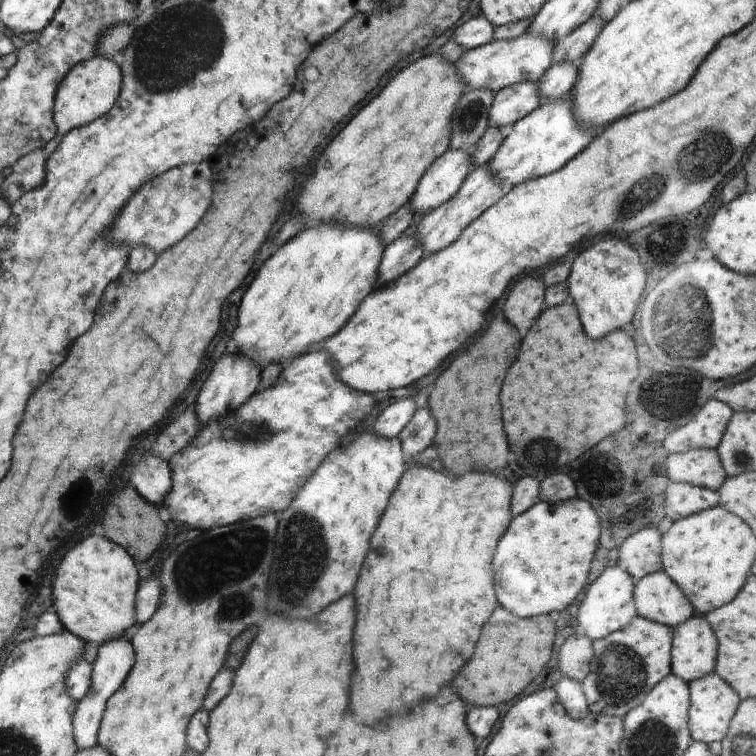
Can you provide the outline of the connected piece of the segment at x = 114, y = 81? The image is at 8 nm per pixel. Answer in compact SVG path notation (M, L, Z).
M98 54L82 61L70 70L68 76L57 90L56 108L53 119L57 123L57 133L60 136L68 134L70 130L89 125L114 106L122 88L123 76L119 64Z

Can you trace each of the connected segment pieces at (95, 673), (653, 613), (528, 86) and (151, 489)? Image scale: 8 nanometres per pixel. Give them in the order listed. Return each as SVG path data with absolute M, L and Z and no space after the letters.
M126 636L120 640L110 640L97 645L98 656L92 665L90 689L81 701L73 716L73 729L76 731L77 750L90 750L100 744L100 728L108 699L122 686L126 676L134 666L134 648Z
M663 570L635 583L633 590L637 615L675 629L696 614L680 587Z
M520 82L507 86L494 95L488 114L488 126L498 128L503 135L519 120L540 105L538 82Z
M146 456L144 460L135 463L132 466L130 484L144 500L158 508L160 518L164 522L171 519L168 510L162 506L162 500L172 490L172 472L167 460L162 460L158 456Z

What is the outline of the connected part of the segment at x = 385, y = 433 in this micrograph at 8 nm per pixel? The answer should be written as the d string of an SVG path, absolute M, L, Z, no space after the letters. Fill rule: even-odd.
M413 399L396 400L379 414L372 432L382 438L396 438L404 426L410 422L416 410Z

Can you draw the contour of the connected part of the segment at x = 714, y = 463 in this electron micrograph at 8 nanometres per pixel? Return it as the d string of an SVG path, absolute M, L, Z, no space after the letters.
M693 448L683 453L668 453L666 472L670 481L692 484L717 491L726 475L718 451Z

